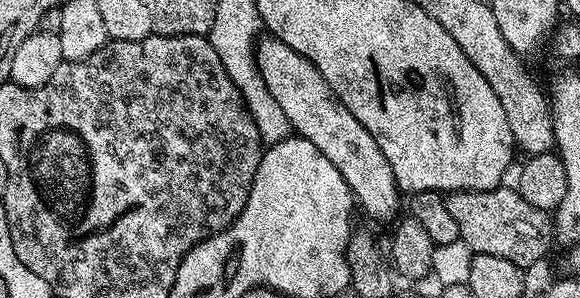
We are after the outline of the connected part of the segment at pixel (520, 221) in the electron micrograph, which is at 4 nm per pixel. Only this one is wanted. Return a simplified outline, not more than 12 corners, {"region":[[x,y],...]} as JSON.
{"region":[[515,187],[444,196],[473,254],[528,270],[554,220]]}

